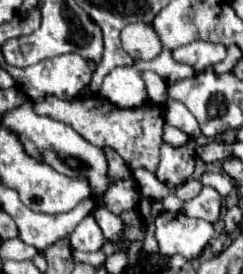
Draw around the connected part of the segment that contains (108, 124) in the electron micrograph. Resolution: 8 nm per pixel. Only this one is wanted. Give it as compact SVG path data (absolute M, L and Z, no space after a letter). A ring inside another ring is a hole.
M90 95L90 97L74 99L74 101L46 97L42 103L34 105L34 111L38 115L46 115L70 125L78 135L82 135L86 141L90 141L92 145L100 149L112 147L132 171L142 167L154 173L158 167L158 153L160 153L162 129L164 129L164 105L156 105L148 101L140 107L120 109L108 99L104 97L100 99L98 95Z

